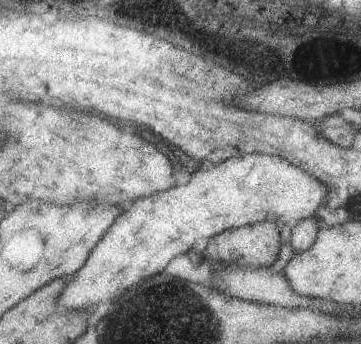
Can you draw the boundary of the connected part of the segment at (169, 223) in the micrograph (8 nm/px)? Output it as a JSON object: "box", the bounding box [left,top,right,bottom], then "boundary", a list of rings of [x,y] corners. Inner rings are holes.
{"box":[57,154,329,311],"boundary":[[[245,154],[214,164],[209,170],[199,169],[192,174],[184,186],[175,186],[167,191],[154,193],[126,206],[121,215],[115,219],[106,236],[99,241],[97,248],[93,249],[87,263],[73,275],[73,281],[65,287],[57,305],[79,311],[79,309],[93,307],[97,303],[112,304],[122,291],[127,291],[125,287],[131,287],[153,274],[163,273],[167,265],[177,256],[191,252],[194,248],[200,248],[211,237],[227,229],[237,229],[267,221],[278,223],[282,221],[284,224],[294,226],[305,218],[315,217],[319,207],[325,203],[327,195],[329,195],[329,187],[325,183],[321,183],[317,177],[305,173],[299,167],[295,167],[294,163],[278,155]]]}

